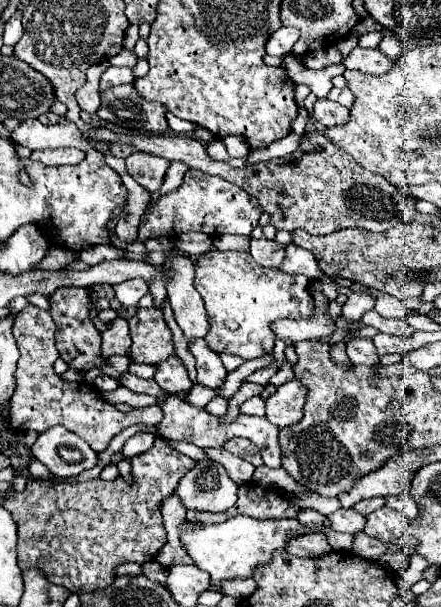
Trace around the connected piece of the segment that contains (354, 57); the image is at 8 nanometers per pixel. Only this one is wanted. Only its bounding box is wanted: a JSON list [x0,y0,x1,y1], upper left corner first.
[343,47,393,73]

